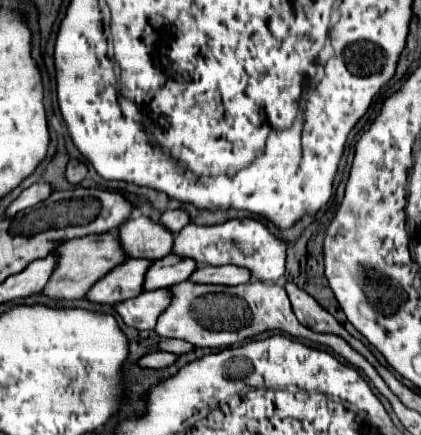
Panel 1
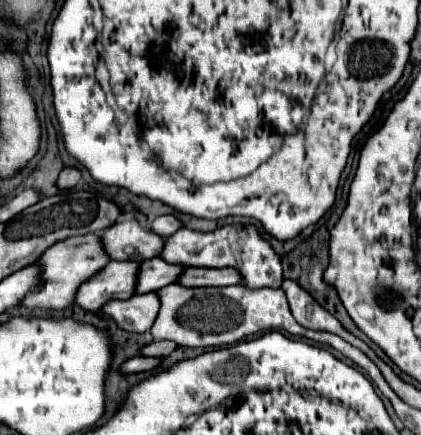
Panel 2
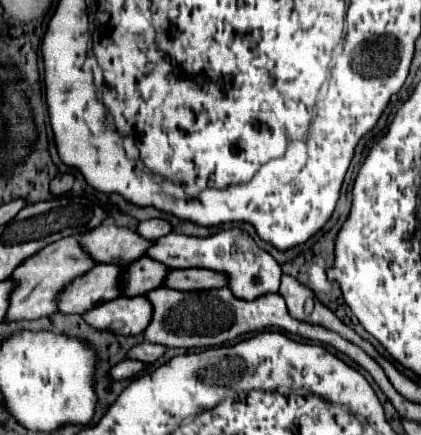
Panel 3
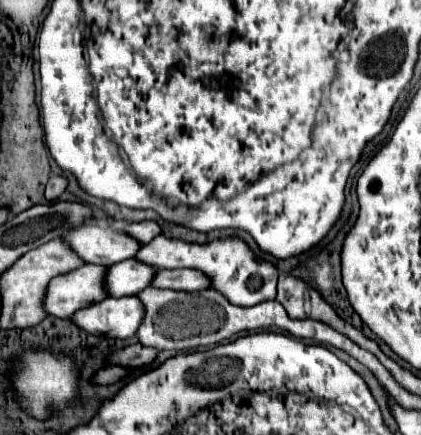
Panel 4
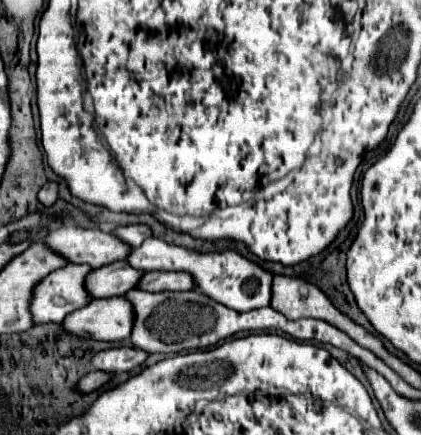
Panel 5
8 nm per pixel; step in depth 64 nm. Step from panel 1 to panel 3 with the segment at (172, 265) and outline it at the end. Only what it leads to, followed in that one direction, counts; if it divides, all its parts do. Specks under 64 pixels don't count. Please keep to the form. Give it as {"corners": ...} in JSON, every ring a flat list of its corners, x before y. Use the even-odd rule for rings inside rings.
{"corners":[[146,256,128,264,122,280,124,296,142,296,154,288,160,288,168,272,170,270,164,264]]}

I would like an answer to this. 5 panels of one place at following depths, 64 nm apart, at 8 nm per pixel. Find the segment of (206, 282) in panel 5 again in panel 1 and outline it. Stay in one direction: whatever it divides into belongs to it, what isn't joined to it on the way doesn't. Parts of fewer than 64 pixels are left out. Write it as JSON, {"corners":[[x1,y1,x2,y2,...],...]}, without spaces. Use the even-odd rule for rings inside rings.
{"corners":[[236,218,214,226,188,224,176,234,174,240,174,254,178,256,188,256,198,260,198,264,210,264,210,266,222,266,222,264,244,266,252,272,256,280,272,282,272,284,284,282,286,248,288,242,276,238,270,232,270,228,256,218]]}

